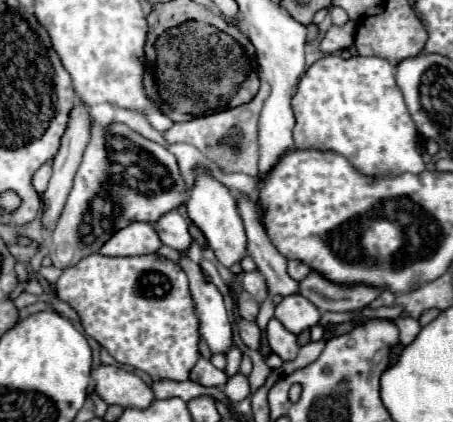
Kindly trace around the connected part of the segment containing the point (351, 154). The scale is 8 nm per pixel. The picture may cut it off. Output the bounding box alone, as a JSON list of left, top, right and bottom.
[293,56,425,176]

